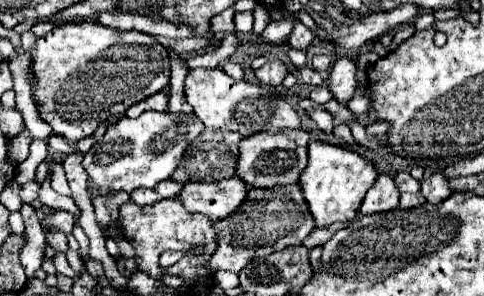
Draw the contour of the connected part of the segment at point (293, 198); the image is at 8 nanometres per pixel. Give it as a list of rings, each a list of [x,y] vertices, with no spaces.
[[[278,185],[272,189],[250,189],[246,201],[228,217],[216,223],[218,249],[212,255],[210,269],[226,269],[240,273],[244,265],[262,255],[282,251],[288,245],[300,245],[314,231],[314,217],[310,215],[308,203],[302,195],[302,187]]]

